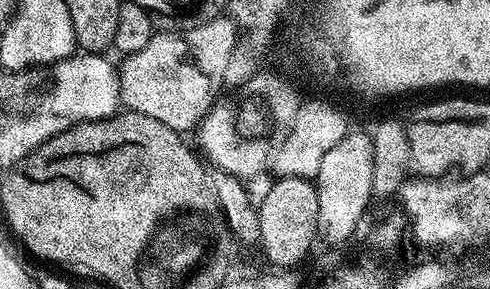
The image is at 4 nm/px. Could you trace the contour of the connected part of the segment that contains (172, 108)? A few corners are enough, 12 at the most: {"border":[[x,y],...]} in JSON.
{"border":[[231,18],[153,33],[119,63],[120,100],[195,131],[234,52]]}

